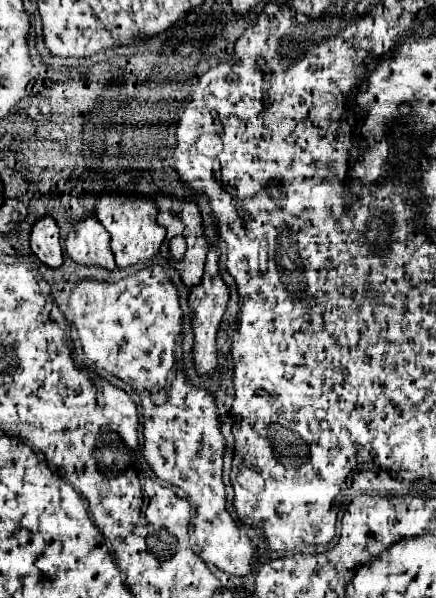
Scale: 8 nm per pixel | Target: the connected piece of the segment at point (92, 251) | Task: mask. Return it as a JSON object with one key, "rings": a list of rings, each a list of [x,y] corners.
{"rings":[[[94,214],[86,216],[86,220],[78,220],[78,224],[68,232],[64,244],[66,254],[78,264],[98,264],[108,270],[116,268],[110,250],[110,234]]]}

